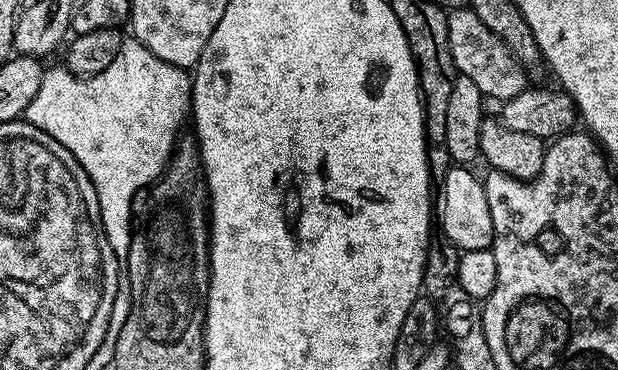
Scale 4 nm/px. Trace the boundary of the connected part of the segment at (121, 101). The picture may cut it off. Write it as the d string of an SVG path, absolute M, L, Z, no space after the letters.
M128 38L125 39L124 47L120 49L118 58L114 58L114 62L110 62L110 66L106 66L106 70L102 70L93 76L76 76L64 66L52 69L49 67L44 73L44 81L38 86L38 94L34 94L34 98L27 101L22 116L28 123L38 126L38 130L46 130L46 134L50 134L50 138L62 142L62 146L66 146L66 150L70 150L70 154L74 154L74 158L78 158L82 170L86 170L90 182L94 182L94 190L98 194L98 206L102 214L102 226L106 238L110 242L110 246L116 251L117 257L124 258L127 257L128 248L132 244L132 226L134 223L132 203L135 202L136 195L140 191L141 195L145 189L155 184L160 179L164 169L168 167L168 162L172 158L172 149L175 148L177 139L181 135L180 127L183 126L184 120L186 124L189 119L191 106L192 76L185 69L158 58L156 54L152 53L150 49L144 48L135 38Z

